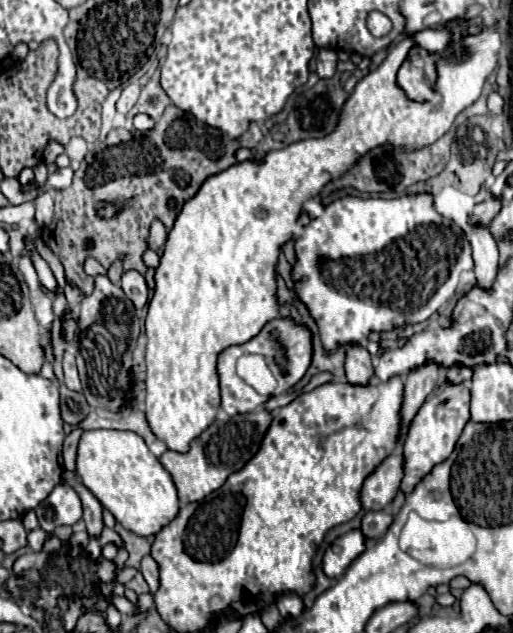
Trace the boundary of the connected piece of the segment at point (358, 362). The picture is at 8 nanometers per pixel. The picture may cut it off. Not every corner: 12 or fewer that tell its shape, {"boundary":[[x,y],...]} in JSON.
{"boundary":[[347,349],[345,371],[351,385],[375,379],[369,351]]}

